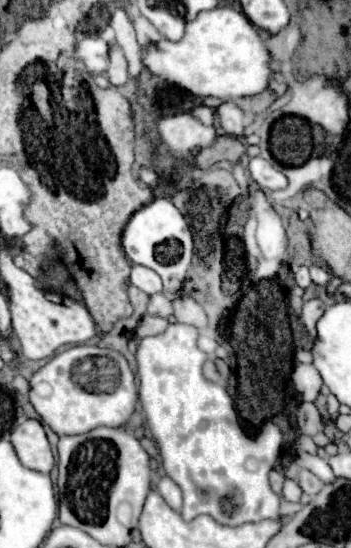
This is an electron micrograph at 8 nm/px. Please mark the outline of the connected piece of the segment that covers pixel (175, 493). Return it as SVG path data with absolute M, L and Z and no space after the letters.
M163 476L163 478L159 480L157 492L167 500L167 504L169 504L171 508L175 508L175 510L181 508L181 502L183 502L183 498L181 498L181 488L179 488L169 476Z

